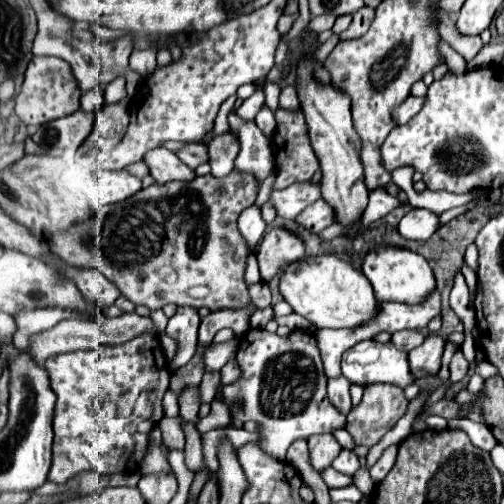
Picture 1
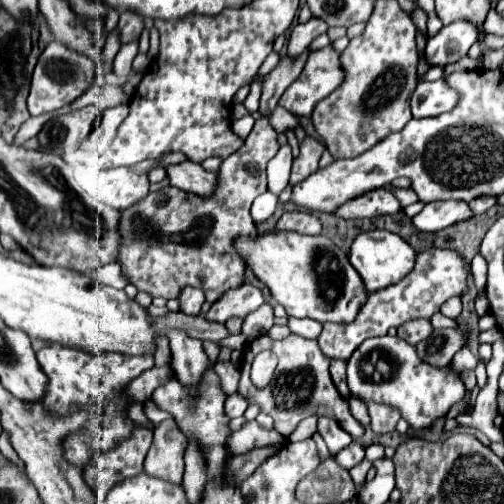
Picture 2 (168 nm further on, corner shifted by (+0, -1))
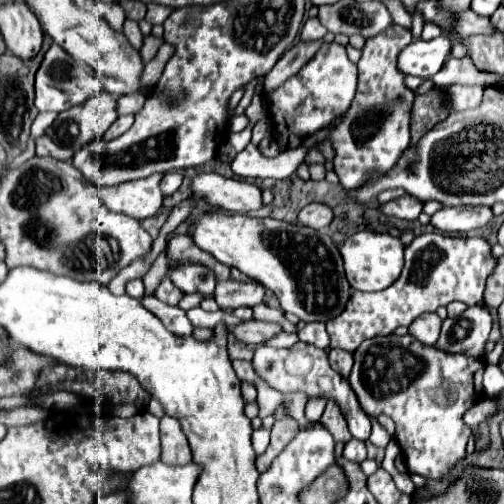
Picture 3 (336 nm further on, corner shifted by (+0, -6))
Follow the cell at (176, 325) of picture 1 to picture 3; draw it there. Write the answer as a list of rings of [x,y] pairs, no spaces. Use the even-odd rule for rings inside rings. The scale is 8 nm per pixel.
[[[182,263],[180,267],[172,267],[170,279],[186,295],[200,293],[204,297],[212,297],[216,285],[212,271],[196,263]]]

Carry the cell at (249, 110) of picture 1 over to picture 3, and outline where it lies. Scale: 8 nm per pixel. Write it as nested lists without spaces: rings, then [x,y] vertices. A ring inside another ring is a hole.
[[[314,17],[314,19],[308,19],[308,21],[302,25],[300,41],[316,41],[316,39],[322,39],[324,35],[326,35],[326,27],[320,25],[320,21]]]

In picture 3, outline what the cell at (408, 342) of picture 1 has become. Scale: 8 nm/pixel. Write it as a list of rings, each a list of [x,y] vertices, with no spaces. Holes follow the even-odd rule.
[[[428,313],[428,315],[420,315],[420,319],[414,319],[408,327],[408,333],[420,339],[420,343],[424,345],[434,345],[440,335],[440,327],[442,327],[442,319],[436,313]]]

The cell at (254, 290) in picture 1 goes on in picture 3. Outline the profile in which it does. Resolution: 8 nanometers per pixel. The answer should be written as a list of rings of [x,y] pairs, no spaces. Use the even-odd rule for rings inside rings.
[[[220,281],[216,283],[214,299],[220,309],[236,309],[236,307],[254,307],[262,303],[266,289],[260,283],[248,281],[248,283],[238,283],[238,281]]]

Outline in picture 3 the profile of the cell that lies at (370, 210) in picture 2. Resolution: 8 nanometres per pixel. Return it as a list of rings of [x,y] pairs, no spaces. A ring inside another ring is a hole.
[[[404,195],[400,199],[378,205],[378,211],[382,211],[388,217],[398,217],[398,219],[412,221],[412,219],[418,219],[418,215],[422,211],[422,203],[420,203],[420,199],[416,199],[412,195]]]

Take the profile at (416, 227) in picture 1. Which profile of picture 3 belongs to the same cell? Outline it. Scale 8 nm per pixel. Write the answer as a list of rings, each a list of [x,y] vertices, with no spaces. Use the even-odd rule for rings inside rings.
[[[442,207],[430,217],[430,225],[442,233],[460,233],[480,229],[490,219],[490,207]]]

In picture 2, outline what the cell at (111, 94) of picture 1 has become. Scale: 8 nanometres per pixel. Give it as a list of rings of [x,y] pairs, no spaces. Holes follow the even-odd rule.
[[[138,38],[120,48],[120,52],[114,58],[114,66],[112,66],[114,74],[116,76],[128,76],[132,72],[132,60],[136,54],[138,54]]]

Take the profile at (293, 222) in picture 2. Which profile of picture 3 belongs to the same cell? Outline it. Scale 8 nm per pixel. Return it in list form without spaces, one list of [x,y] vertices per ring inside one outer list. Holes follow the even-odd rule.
[[[310,203],[298,213],[298,223],[312,227],[312,229],[322,229],[332,221],[332,209],[320,203]]]

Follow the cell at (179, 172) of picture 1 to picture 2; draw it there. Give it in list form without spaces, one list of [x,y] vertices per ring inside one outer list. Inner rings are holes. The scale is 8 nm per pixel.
[[[190,160],[168,166],[166,172],[172,186],[202,198],[210,198],[218,186],[218,172],[206,172],[202,164],[196,164]]]

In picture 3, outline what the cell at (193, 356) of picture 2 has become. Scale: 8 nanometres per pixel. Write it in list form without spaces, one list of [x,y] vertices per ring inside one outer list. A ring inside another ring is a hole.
[[[144,295],[140,301],[142,301],[142,305],[144,305],[150,313],[154,313],[154,315],[164,323],[164,327],[168,327],[168,331],[172,331],[174,335],[184,335],[184,337],[192,335],[194,327],[192,327],[192,323],[188,321],[188,317],[186,317],[186,313],[184,313],[182,309],[172,307],[172,305],[166,305],[166,303],[158,301],[154,295],[150,295],[150,297]]]

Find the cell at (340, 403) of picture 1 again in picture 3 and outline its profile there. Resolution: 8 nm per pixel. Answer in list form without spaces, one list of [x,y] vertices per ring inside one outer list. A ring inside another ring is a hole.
[[[336,349],[336,351],[328,351],[328,357],[330,357],[330,367],[334,371],[338,371],[340,375],[344,375],[344,379],[348,379],[350,369],[352,369],[352,363],[354,363],[352,361],[352,353]]]

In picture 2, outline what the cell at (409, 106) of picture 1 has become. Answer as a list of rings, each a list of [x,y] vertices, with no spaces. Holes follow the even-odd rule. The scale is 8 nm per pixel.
[[[444,78],[434,82],[418,82],[412,94],[412,114],[414,118],[440,116],[450,112],[460,102],[460,92],[450,88]]]

